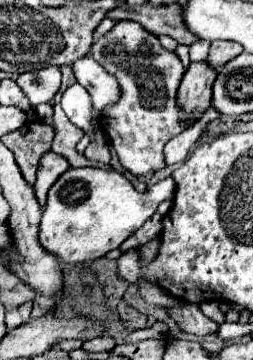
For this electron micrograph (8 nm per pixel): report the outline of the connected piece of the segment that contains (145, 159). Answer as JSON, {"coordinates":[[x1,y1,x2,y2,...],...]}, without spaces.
{"coordinates":[[117,21,117,25,109,33,105,33,101,39,93,43,91,55,95,61,99,61,99,65,107,73,113,73,113,77,119,81,119,87,121,87,119,103,109,105,101,119,101,127,107,133,113,149,117,151,121,165,133,175,149,175,149,173,163,169,165,167,165,161,163,161,165,143,185,129,179,121,183,117,183,111,177,107,177,87,181,83,181,75,185,73,179,57,163,49,155,35,151,35,139,23,133,23,133,21]]}

